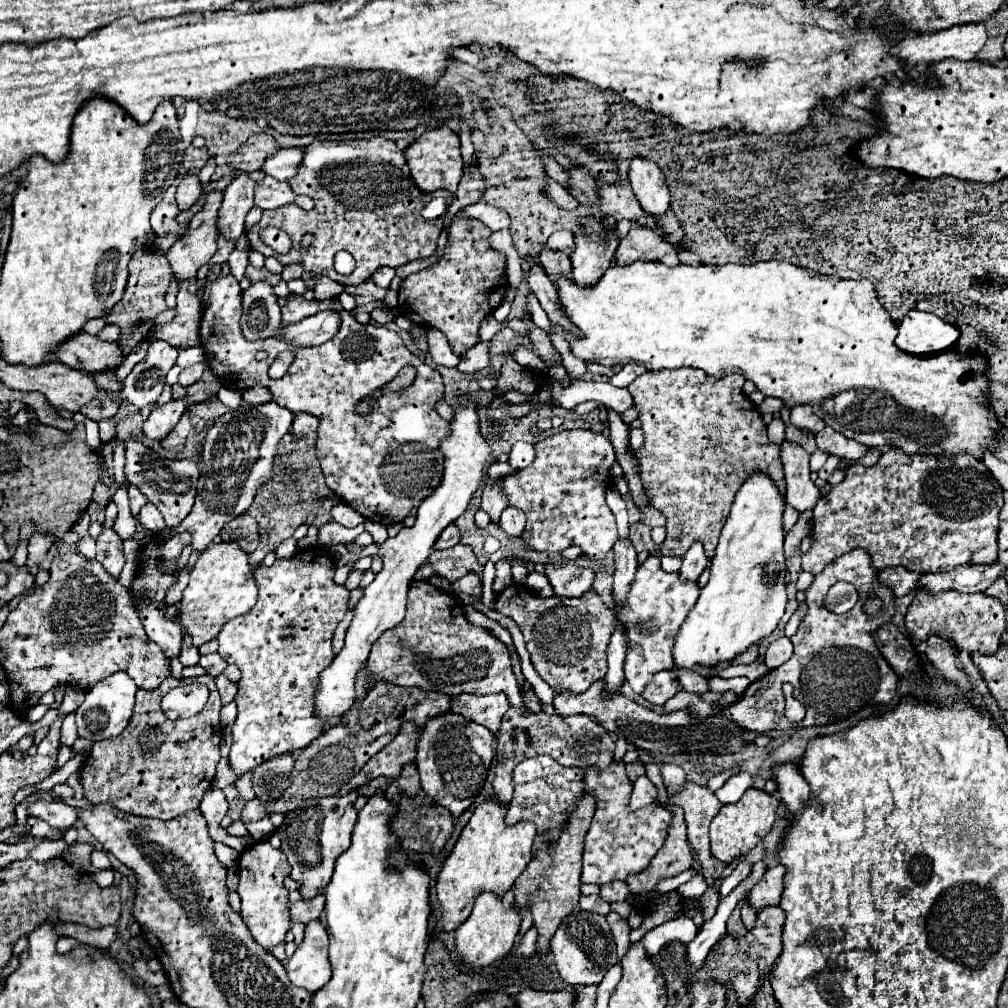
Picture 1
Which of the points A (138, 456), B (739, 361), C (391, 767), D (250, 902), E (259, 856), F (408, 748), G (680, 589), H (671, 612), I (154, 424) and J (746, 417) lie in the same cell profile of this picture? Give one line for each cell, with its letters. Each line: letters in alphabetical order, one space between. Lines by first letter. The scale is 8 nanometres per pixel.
A
B
C F
D E
G H
I
J

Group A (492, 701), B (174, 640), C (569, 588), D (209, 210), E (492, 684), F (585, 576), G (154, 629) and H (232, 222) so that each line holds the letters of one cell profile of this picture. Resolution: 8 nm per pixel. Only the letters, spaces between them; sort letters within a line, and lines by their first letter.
A
B G
C F
D
E
H

